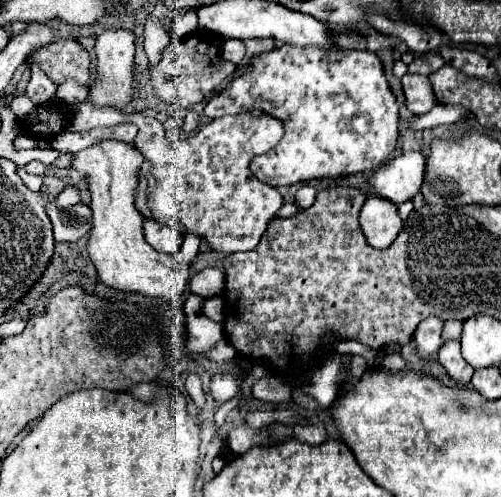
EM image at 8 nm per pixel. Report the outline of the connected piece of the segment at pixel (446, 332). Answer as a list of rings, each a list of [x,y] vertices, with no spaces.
[[[445,321],[445,327],[443,327],[443,339],[457,339],[461,337],[461,321]]]

